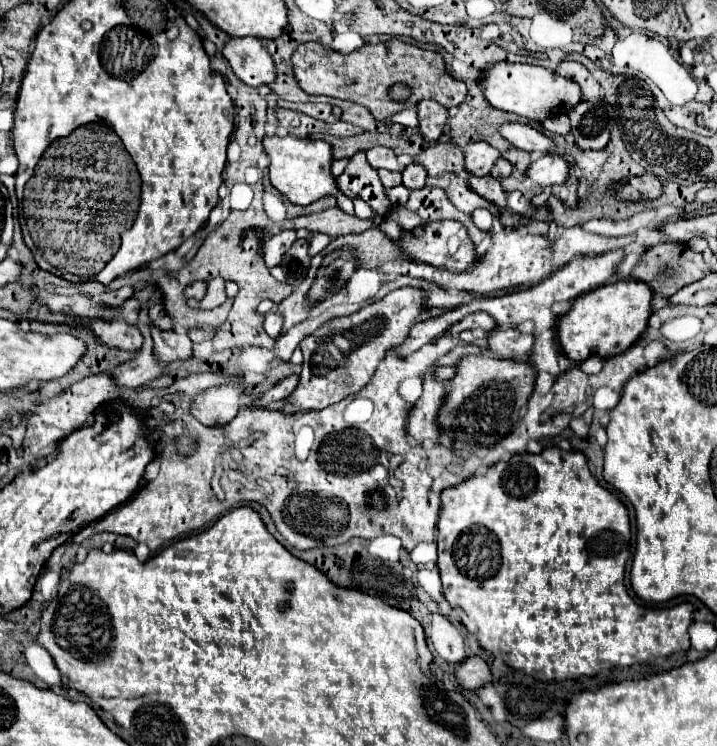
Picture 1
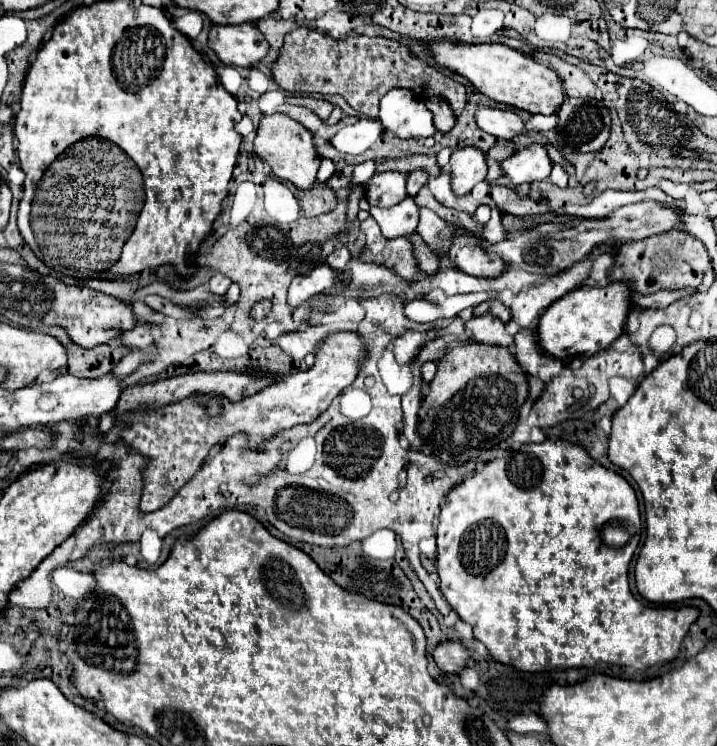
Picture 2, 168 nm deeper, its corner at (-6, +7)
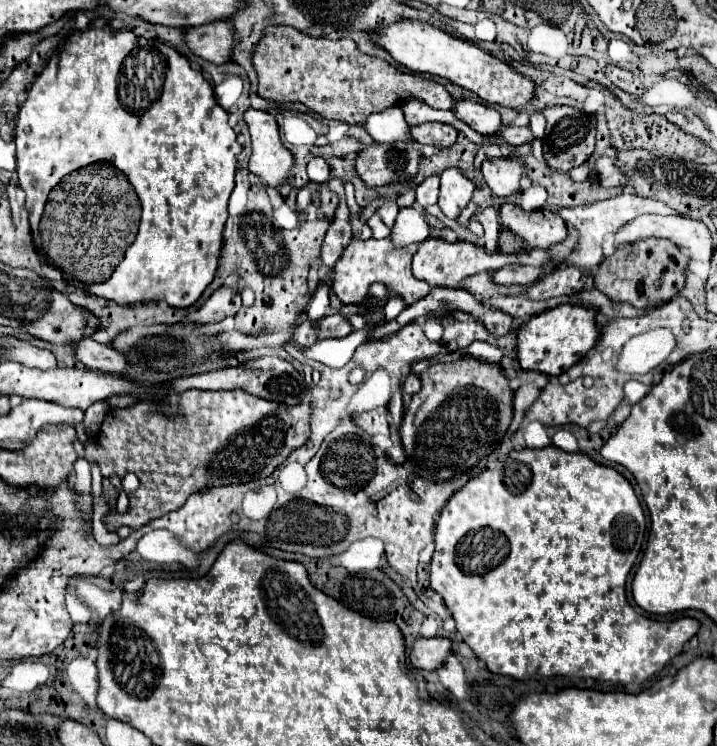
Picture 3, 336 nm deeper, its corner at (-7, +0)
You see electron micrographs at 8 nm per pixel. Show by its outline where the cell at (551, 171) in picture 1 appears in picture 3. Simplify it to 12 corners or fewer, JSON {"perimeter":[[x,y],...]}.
{"perimeter":[[512,158],[484,160],[480,172],[494,196],[520,192],[524,166]]}

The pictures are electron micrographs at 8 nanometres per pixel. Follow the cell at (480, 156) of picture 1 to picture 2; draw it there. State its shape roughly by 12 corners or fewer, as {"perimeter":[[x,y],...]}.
{"perimeter":[[467,145],[451,155],[451,185],[465,195],[485,179],[487,153]]}

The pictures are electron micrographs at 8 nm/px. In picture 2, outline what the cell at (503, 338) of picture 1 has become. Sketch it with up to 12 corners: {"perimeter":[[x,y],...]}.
{"perimeter":[[493,315],[465,323],[473,339],[489,345],[513,345],[513,335]]}

